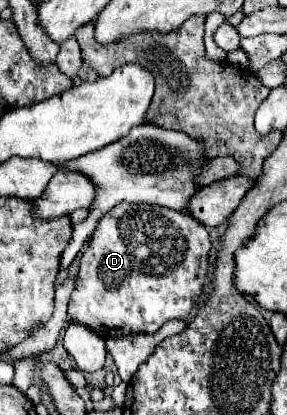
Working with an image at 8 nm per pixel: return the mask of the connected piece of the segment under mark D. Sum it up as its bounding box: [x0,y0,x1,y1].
[69,202,209,338]

